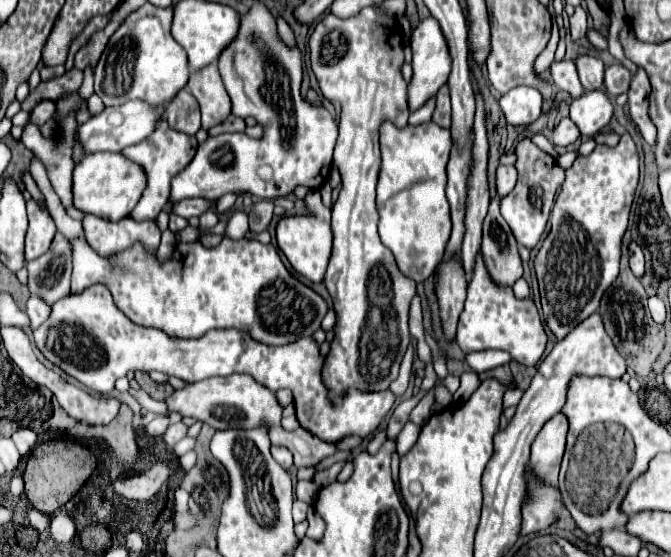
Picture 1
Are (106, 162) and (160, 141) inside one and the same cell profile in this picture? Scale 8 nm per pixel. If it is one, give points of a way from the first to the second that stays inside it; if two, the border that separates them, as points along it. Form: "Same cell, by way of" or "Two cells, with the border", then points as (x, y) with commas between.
Two cells, with the border (121, 153), (126, 159), (141, 165), (147, 177), (146, 188), (142, 193), (142, 197), (140, 197), (136, 206), (132, 209), (131, 216)

